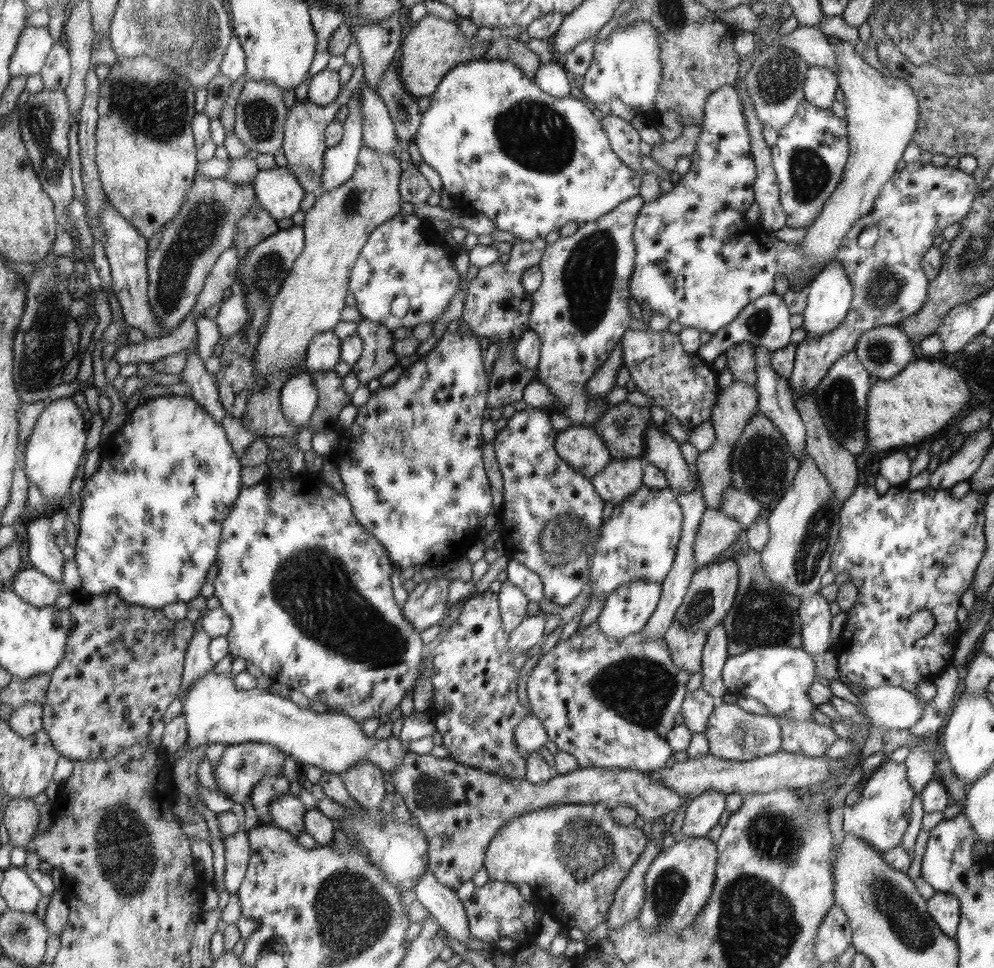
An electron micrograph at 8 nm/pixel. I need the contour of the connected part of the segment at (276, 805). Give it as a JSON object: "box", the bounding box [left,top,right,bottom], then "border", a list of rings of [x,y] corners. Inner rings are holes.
{"box":[269,792,306,837],"border":[[[287,792],[278,798],[275,798],[269,806],[274,826],[285,829],[297,837],[304,832],[304,815],[306,807],[302,801]]]}

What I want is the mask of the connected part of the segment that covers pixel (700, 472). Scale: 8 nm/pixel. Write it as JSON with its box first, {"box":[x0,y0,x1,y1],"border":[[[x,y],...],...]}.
{"box":[696,381,759,509],"border":[[[734,381],[730,386],[721,389],[716,406],[713,408],[710,421],[713,424],[716,438],[712,446],[698,455],[696,461],[696,475],[702,484],[702,493],[706,501],[707,509],[720,509],[722,495],[732,484],[732,468],[730,458],[735,444],[744,432],[746,425],[751,418],[757,414],[759,394],[755,384],[747,382]]]}

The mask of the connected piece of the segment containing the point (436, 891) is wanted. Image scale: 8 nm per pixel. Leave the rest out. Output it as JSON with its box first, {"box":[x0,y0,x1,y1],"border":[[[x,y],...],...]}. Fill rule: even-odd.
{"box":[414,867,472,945],"border":[[[430,867],[414,888],[420,904],[430,912],[450,939],[464,945],[472,940],[463,902],[458,899],[456,891],[437,881]]]}

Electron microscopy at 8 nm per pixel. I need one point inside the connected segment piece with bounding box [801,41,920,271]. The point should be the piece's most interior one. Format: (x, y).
(882, 112)

